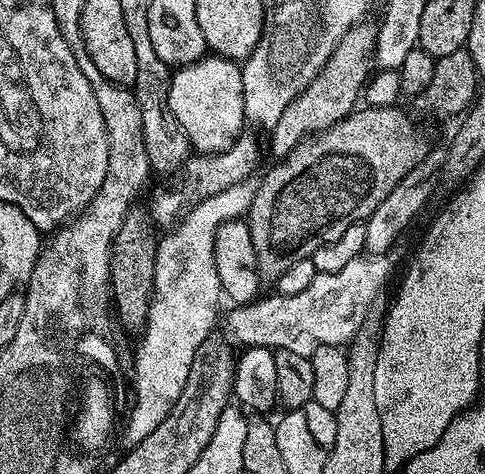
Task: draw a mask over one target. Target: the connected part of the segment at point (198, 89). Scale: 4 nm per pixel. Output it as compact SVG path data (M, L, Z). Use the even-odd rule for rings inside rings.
M204 56L171 75L169 108L190 145L200 154L225 152L244 133L243 72L238 61L222 56Z

